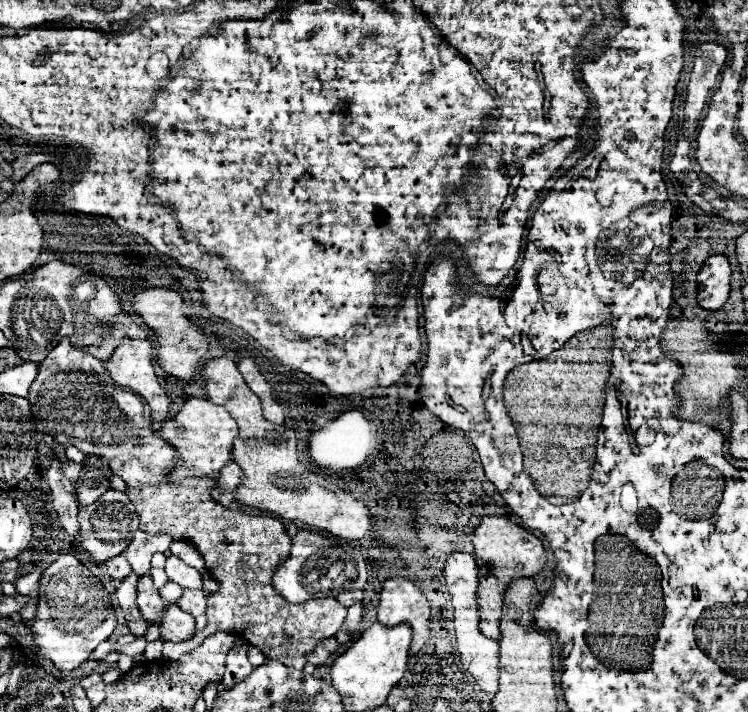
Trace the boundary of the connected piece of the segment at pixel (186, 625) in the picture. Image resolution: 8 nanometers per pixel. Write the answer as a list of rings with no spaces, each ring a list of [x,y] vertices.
[[[169,604],[161,616],[159,628],[165,642],[183,642],[193,636],[195,620],[193,616],[185,614],[177,604]]]

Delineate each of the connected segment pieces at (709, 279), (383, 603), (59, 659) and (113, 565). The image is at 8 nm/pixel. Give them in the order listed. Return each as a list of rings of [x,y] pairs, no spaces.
[[[713,254],[701,266],[697,278],[697,304],[705,310],[719,310],[731,290],[731,266],[725,256]]]
[[[391,578],[385,582],[377,606],[377,620],[385,626],[407,622],[413,630],[409,654],[417,654],[429,638],[429,602],[423,592],[407,578]]]
[[[61,554],[45,568],[39,580],[37,616],[29,624],[29,630],[33,632],[33,656],[51,660],[65,672],[79,668],[89,660],[89,654],[113,634],[117,616],[111,606],[109,592],[103,584],[73,554]]]
[[[119,554],[111,560],[107,560],[105,566],[107,566],[107,572],[113,580],[125,580],[131,574],[131,568],[129,568],[129,562],[125,560],[125,554]]]

